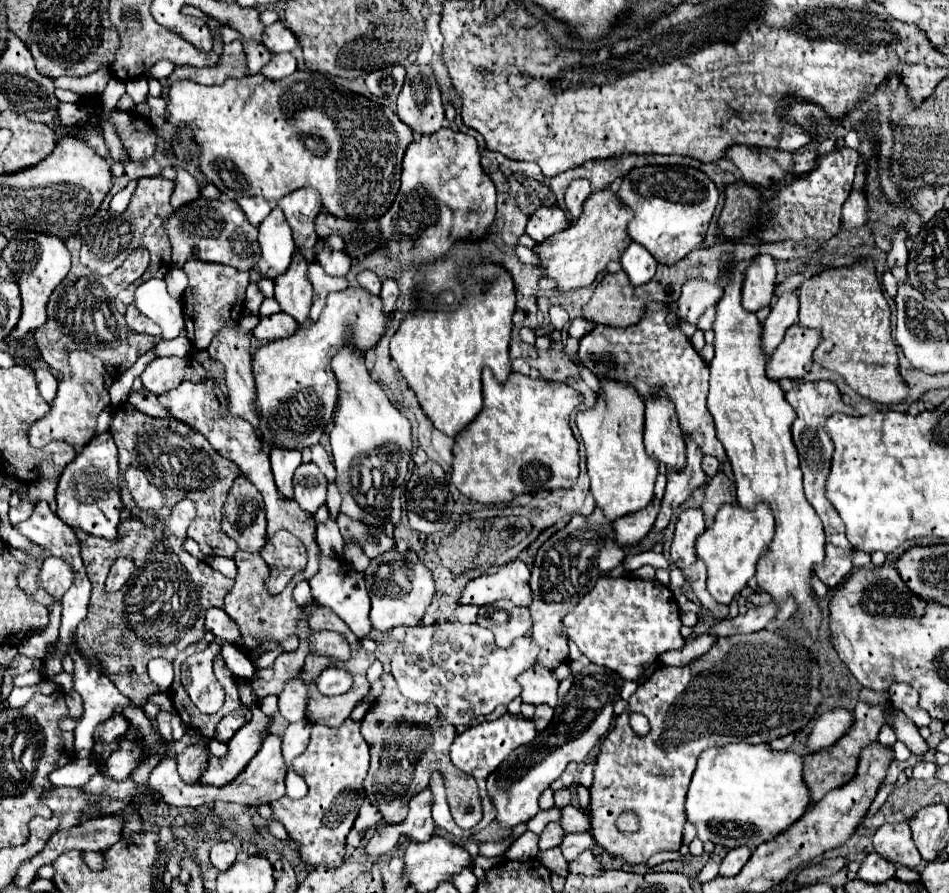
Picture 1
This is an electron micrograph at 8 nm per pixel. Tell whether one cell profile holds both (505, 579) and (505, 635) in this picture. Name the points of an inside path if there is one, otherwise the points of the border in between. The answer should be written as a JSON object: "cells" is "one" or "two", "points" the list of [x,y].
{"cells":"two","points":[[481,607],[488,604],[493,604],[494,602],[497,602],[501,599],[511,600],[514,604],[516,604],[516,606],[528,607]]}

